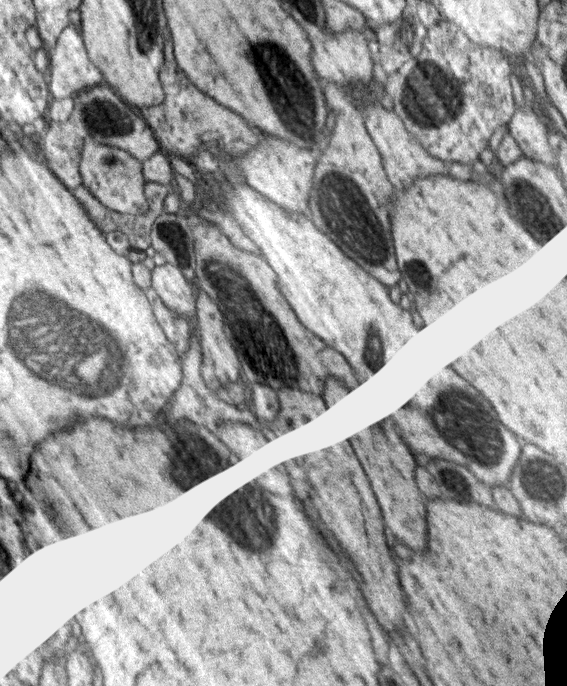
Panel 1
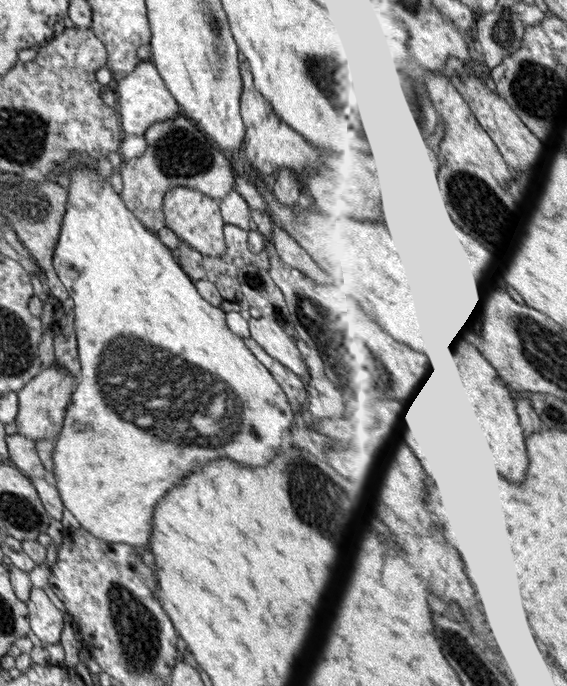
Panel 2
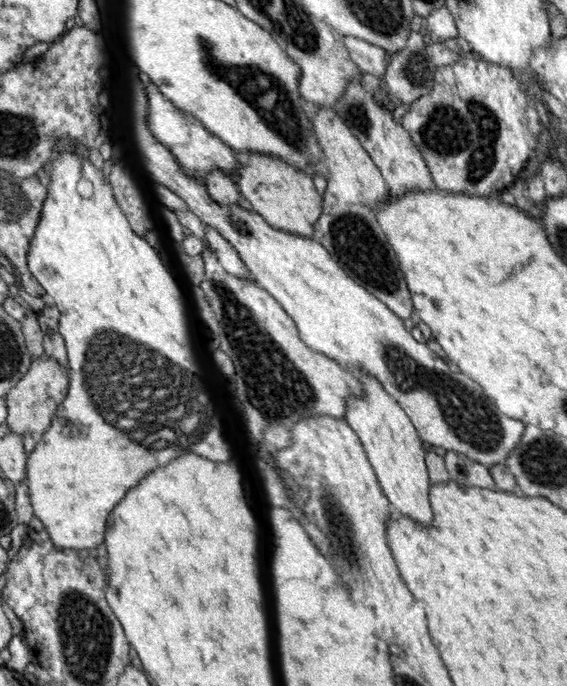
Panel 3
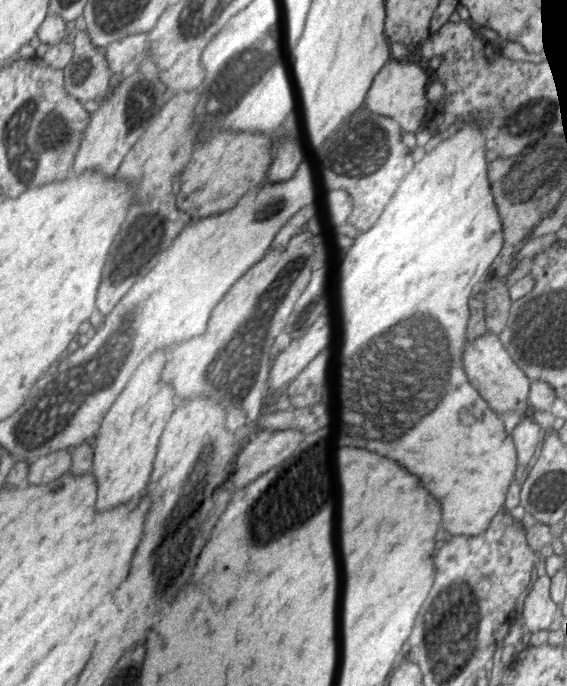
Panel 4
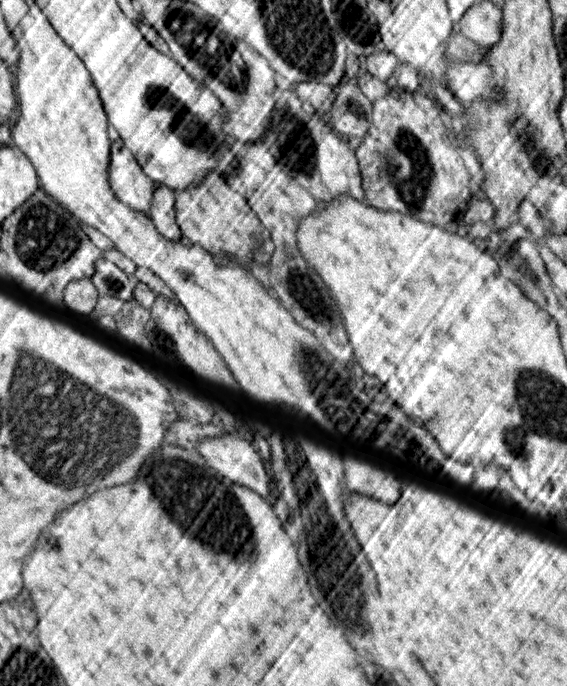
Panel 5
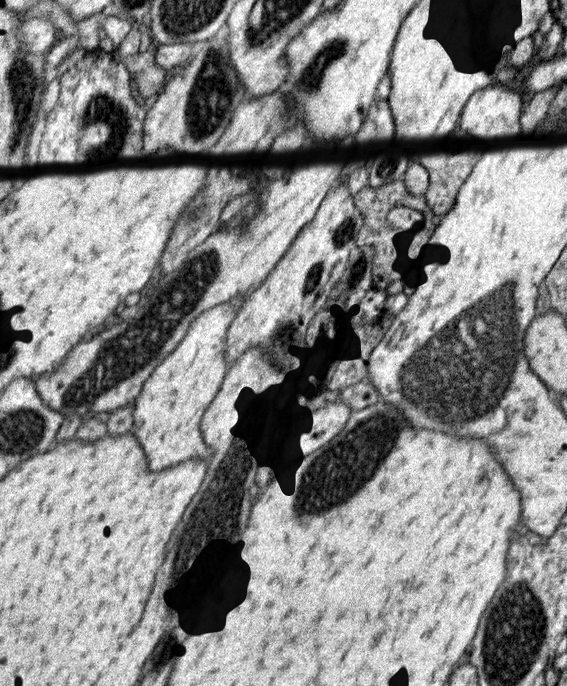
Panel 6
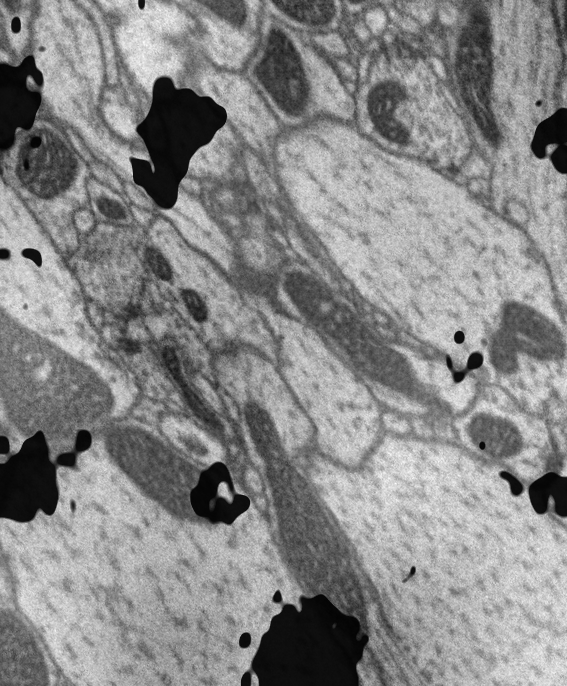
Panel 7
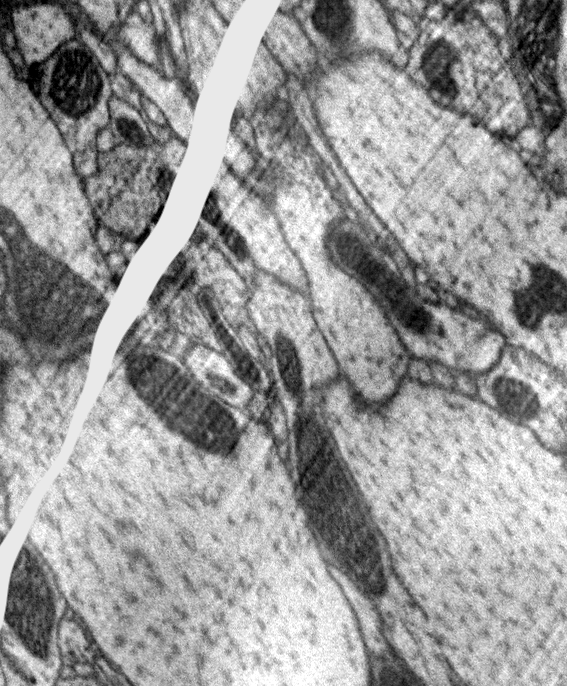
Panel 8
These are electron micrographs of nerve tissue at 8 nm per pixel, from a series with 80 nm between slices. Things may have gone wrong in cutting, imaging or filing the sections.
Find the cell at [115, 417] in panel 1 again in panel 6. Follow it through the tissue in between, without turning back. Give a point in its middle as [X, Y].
[455, 360]

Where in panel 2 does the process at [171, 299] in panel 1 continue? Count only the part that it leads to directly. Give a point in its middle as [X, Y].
[269, 337]

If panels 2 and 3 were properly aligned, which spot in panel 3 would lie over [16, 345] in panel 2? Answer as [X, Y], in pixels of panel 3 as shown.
[4, 348]

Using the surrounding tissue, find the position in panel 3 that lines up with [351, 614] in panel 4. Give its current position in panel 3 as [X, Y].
[181, 620]

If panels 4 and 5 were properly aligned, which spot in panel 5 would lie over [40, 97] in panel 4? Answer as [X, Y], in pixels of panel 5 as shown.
[401, 131]

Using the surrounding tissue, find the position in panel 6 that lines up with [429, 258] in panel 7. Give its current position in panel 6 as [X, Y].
[79, 236]

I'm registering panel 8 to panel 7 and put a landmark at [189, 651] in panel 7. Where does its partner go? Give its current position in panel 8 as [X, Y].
[213, 596]

